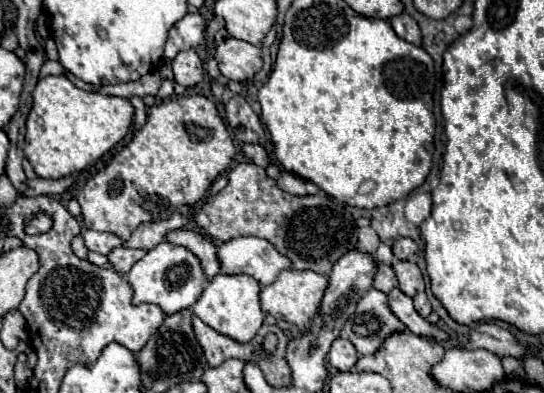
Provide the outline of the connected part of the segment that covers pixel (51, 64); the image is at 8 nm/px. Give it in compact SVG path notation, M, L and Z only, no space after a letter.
M46 60L44 62L44 66L42 66L42 70L40 70L40 76L44 78L44 76L48 76L48 74L66 74L68 70L58 62L58 60Z

